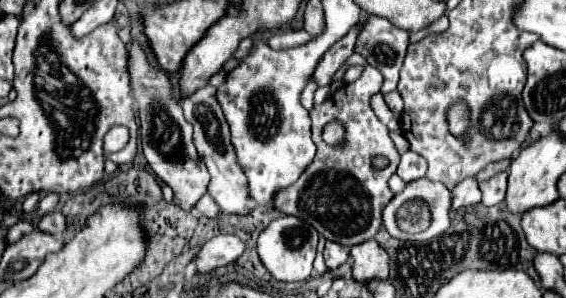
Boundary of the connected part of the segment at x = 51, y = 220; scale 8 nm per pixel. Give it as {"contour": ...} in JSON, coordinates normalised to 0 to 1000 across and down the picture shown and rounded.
{"contour":[[[88,711],[81,725],[74,725],[74,738],[67,745],[67,772],[71,779],[81,779],[81,785],[92,785],[92,792],[102,792],[117,772],[117,732],[110,711]]]}

